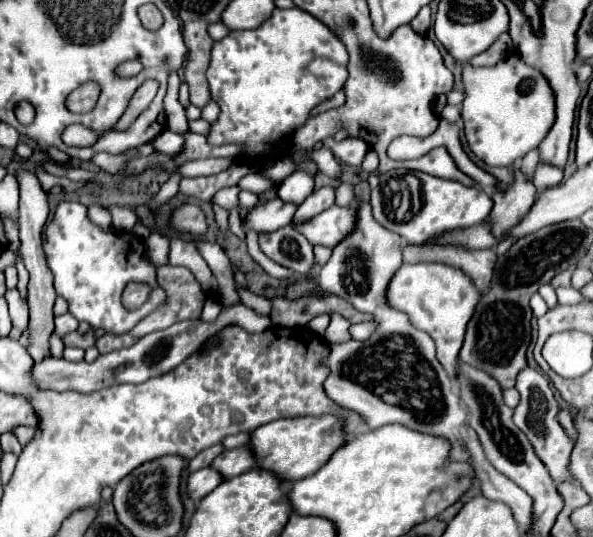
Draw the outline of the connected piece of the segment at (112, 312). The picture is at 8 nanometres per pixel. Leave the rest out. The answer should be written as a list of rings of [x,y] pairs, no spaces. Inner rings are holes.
[[[65,200],[65,202],[57,204],[55,216],[47,224],[43,250],[47,256],[47,264],[55,276],[57,294],[69,300],[69,312],[79,322],[89,322],[93,328],[103,328],[105,332],[115,332],[115,334],[127,332],[129,328],[133,328],[133,324],[137,324],[137,320],[141,320],[141,316],[147,316],[149,312],[153,312],[153,308],[157,308],[161,304],[161,300],[165,300],[165,292],[157,286],[157,280],[155,280],[155,266],[145,258],[141,240],[131,234],[103,232],[99,226],[91,224],[91,220],[87,218],[87,208],[81,202]],[[129,282],[141,282],[141,284],[151,286],[151,294],[149,294],[147,302],[141,308],[137,308],[137,312],[129,312],[121,304],[121,294]]]

